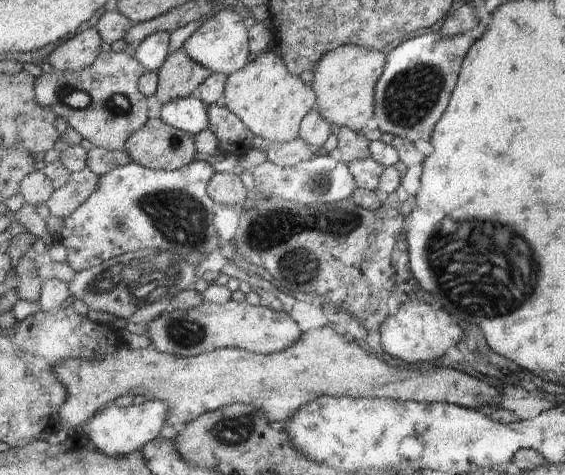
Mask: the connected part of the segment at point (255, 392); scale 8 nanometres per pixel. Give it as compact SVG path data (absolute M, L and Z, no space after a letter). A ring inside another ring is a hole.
M329 323L325 327L313 329L313 331L307 330L306 332L302 333L302 337L299 338L293 346L289 346L286 350L281 350L280 352L275 352L267 355L250 352L249 350L243 348L219 348L206 354L199 354L197 357L175 357L175 355L165 355L165 353L159 353L159 350L155 348L129 349L127 347L121 346L117 349L116 352L109 352L107 355L104 355L104 358L93 358L92 360L89 358L66 359L65 361L61 361L61 363L59 363L59 365L57 365L57 367L54 369L54 373L64 384L68 393L66 402L59 410L59 425L63 425L63 427L67 427L67 429L71 427L72 431L76 427L81 427L83 423L88 423L91 421L91 417L95 417L95 415L98 413L97 411L99 411L103 405L107 405L107 403L113 401L113 399L117 399L117 397L123 397L123 395L130 394L133 396L140 394L147 400L163 400L166 402L171 407L171 409L170 417L165 426L177 425L177 423L187 424L188 422L197 419L205 412L217 411L222 407L233 405L233 403L249 403L249 405L255 406L264 412L267 411L266 417L269 419L270 423L272 425L278 425L282 421L293 418L293 413L295 413L299 407L303 407L305 403L309 403L309 401L313 401L313 399L317 399L317 397L321 397L321 395L335 395L335 397L387 397L387 399L397 399L397 401L423 401L423 403L447 402L450 404L459 404L460 406L471 409L477 409L478 403L486 404L493 398L501 396L500 393L497 393L497 387L487 383L486 380L476 380L474 377L461 373L460 371L454 370L453 368L436 368L431 367L431 365L429 367L415 367L413 365L412 367L411 365L409 369L405 371L405 369L399 369L399 367L393 367L393 365L390 366L389 363L382 361L380 357L369 357L369 353L367 353L365 349L361 349L358 343L347 343L347 341L344 340L344 337L342 335L339 335L339 332L336 329L333 329L331 325L332 324Z

